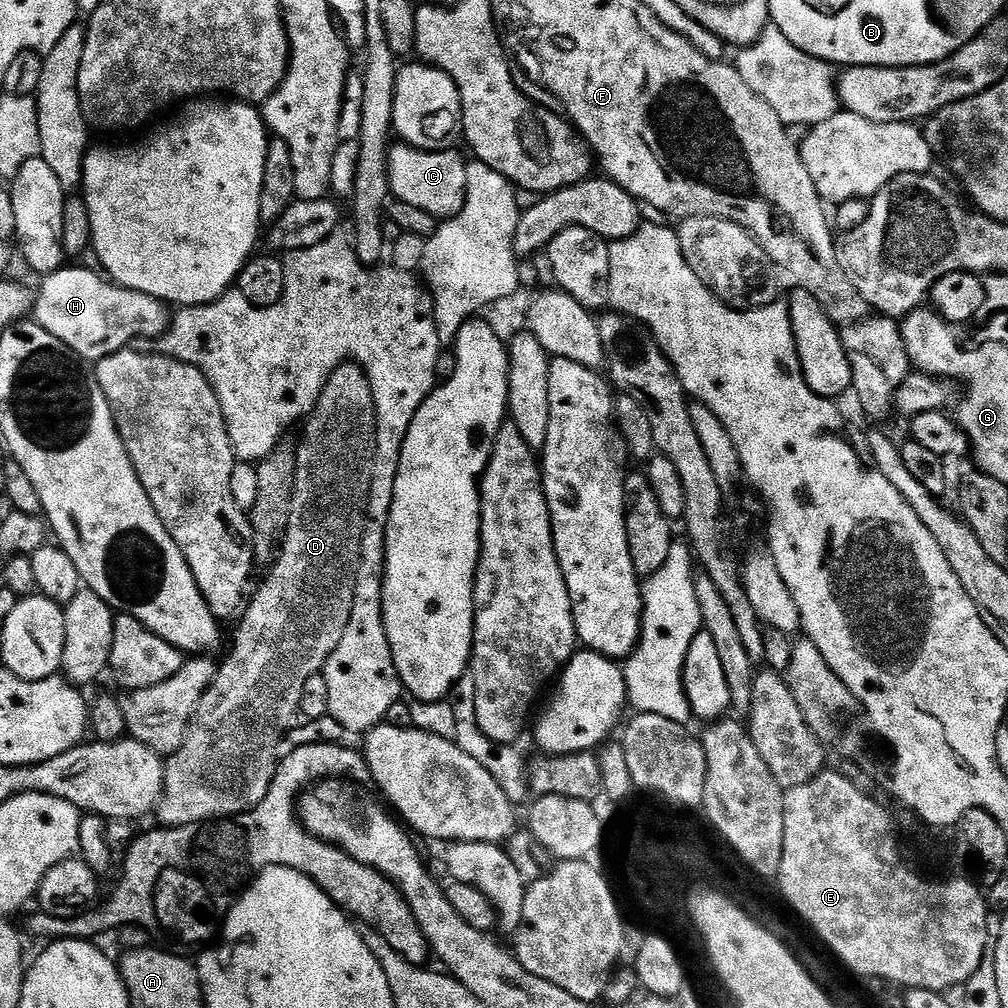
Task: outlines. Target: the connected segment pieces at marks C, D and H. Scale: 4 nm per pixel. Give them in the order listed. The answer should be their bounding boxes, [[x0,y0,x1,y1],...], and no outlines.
[[388,142,467,218],[158,362,378,828],[34,266,169,362]]

